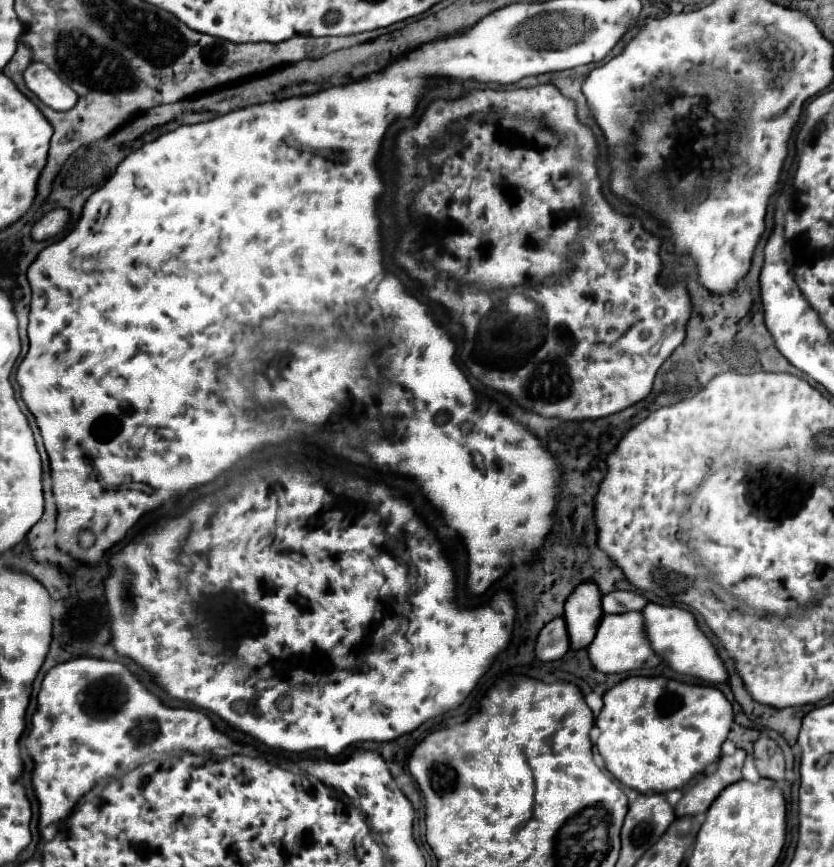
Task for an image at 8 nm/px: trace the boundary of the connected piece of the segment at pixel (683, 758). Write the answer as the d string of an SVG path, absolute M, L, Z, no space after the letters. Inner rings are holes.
M627 677L603 695L603 709L597 717L601 735L597 739L597 751L605 761L605 767L623 785L639 793L667 793L683 789L695 775L721 757L721 745L727 739L733 725L733 705L727 697L707 685L681 683L667 677Z

